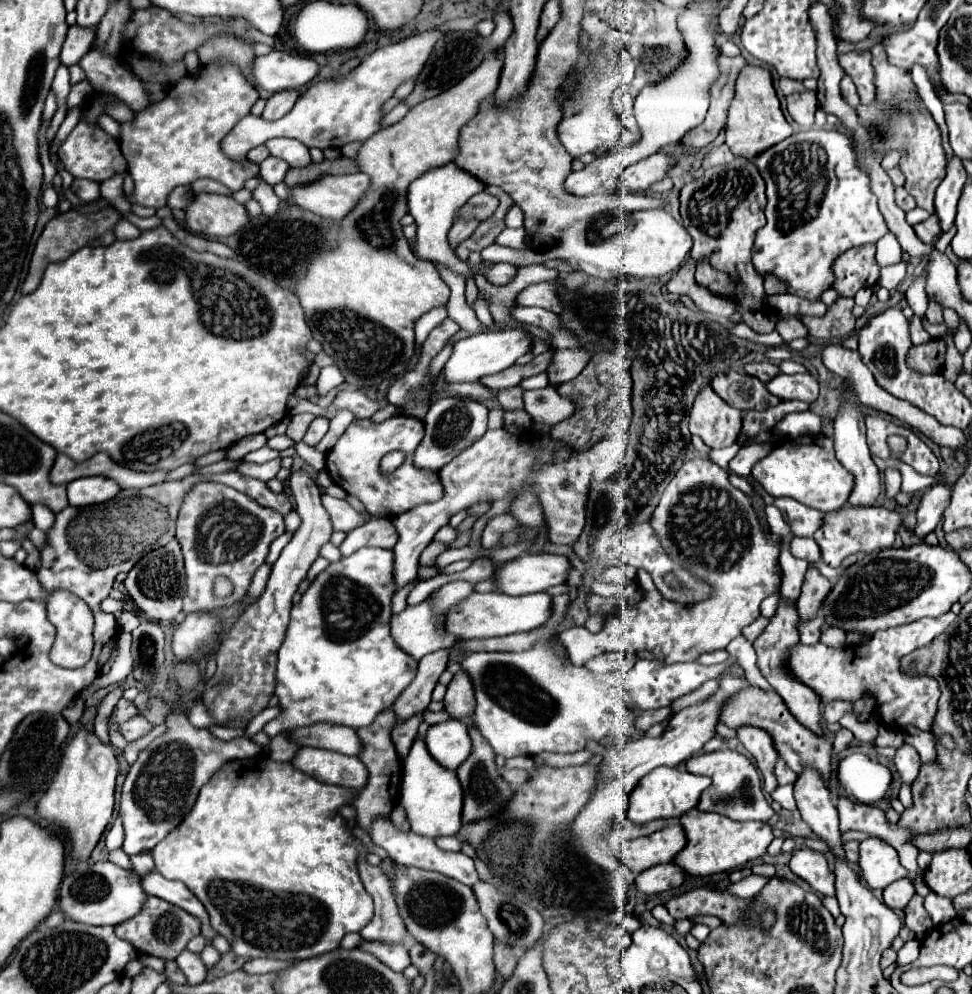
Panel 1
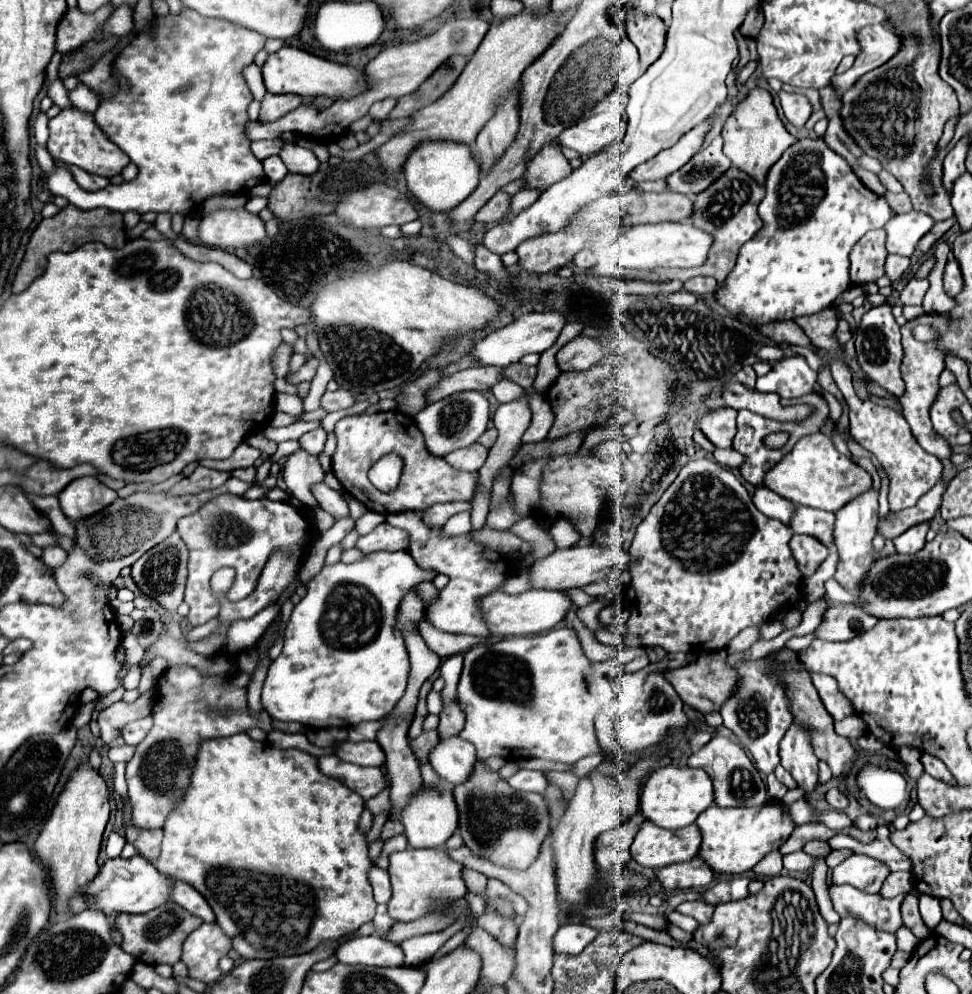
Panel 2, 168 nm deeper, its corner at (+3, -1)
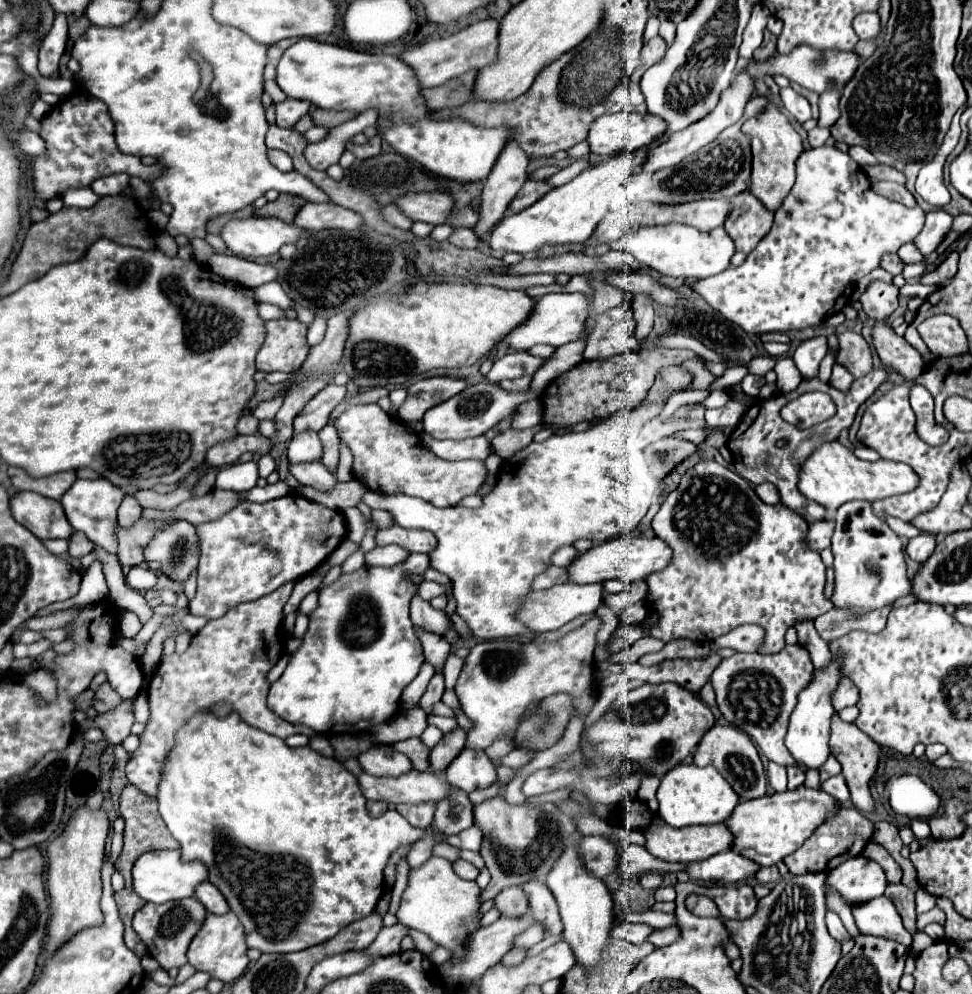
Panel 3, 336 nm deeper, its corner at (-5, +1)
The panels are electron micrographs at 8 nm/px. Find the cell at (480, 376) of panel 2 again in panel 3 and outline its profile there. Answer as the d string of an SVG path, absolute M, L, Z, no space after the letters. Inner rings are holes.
M429 377L429 379L419 379L407 389L407 399L399 407L397 415L399 419L411 423L411 421L421 421L425 411L451 399L453 395L461 393L467 387L465 379L455 379L455 377Z

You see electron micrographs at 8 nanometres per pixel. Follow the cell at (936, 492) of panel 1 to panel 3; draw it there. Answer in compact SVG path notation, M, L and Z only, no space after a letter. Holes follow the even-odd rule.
M921 533L921 535L913 537L913 539L909 539L909 543L905 547L907 555L913 561L917 561L917 563L923 563L925 559L929 559L931 553L933 553L933 549L935 549L935 537L927 535L927 533Z

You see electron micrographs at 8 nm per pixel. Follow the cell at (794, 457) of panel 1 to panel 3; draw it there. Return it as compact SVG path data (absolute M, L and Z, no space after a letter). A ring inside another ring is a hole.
M829 441L815 449L805 465L801 465L799 473L799 491L823 505L829 513L835 513L843 503L863 499L863 501L877 501L887 499L891 495L901 495L917 487L917 475L909 465L895 463L895 461L863 461L853 455L853 451L839 441Z

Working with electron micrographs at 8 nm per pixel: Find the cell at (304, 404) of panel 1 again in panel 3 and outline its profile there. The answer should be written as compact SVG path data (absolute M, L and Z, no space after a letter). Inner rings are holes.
M315 317L313 325L309 327L309 333L307 333L307 343L309 343L309 347L319 345L319 341L323 339L323 335L325 335L325 319L323 319L323 317Z

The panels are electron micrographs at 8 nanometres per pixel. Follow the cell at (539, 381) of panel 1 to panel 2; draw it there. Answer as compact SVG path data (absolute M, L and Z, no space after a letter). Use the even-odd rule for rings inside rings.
M515 363L515 365L509 365L509 367L503 369L503 377L521 385L523 389L533 385L535 375L537 375L537 367L529 367L529 365L523 365L523 363Z

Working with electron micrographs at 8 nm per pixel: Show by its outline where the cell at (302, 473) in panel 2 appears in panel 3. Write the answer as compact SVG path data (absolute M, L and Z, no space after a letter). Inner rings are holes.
M305 431L289 441L287 457L291 463L309 463L309 461L321 461L321 441L315 431Z

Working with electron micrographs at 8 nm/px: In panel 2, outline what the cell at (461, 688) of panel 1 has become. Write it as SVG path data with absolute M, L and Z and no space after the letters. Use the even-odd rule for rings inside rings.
M457 701L445 705L441 715L439 715L439 727L437 727L439 737L447 739L447 737L453 737L453 735L459 735L463 725L465 725L465 715L463 715L461 707L457 705Z

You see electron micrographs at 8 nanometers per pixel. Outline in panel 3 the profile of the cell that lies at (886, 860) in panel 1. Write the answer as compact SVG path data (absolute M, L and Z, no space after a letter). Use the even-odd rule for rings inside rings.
M851 857L827 873L827 885L839 891L849 905L879 897L887 889L887 877L873 859Z

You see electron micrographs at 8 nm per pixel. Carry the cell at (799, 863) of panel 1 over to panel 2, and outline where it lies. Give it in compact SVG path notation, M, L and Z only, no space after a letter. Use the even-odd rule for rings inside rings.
M849 885L831 887L829 893L833 899L835 911L841 917L855 915L865 923L889 933L895 933L903 925L901 911L899 911L903 897L885 899L881 895L869 895L869 893L857 891L855 887L849 887Z

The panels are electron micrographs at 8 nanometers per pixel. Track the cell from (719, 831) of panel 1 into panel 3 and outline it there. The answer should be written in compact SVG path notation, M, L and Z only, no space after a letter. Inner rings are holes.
M801 785L793 791L773 793L751 801L739 801L737 809L733 809L733 817L723 823L733 833L731 849L737 855L755 861L757 865L775 865L783 861L789 853L799 849L805 839L815 831L815 827L821 825L829 815L833 815L839 805L841 803L825 791L807 789L805 785Z

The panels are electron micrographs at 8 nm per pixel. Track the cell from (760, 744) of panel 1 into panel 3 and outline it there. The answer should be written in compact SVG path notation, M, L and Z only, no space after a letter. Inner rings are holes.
M785 645L779 653L735 653L729 659L723 659L721 665L713 671L711 683L717 695L717 705L723 717L747 733L767 761L777 765L795 763L785 747L785 733L789 717L797 705L797 697L805 685L813 681L813 663L809 651L803 645Z

